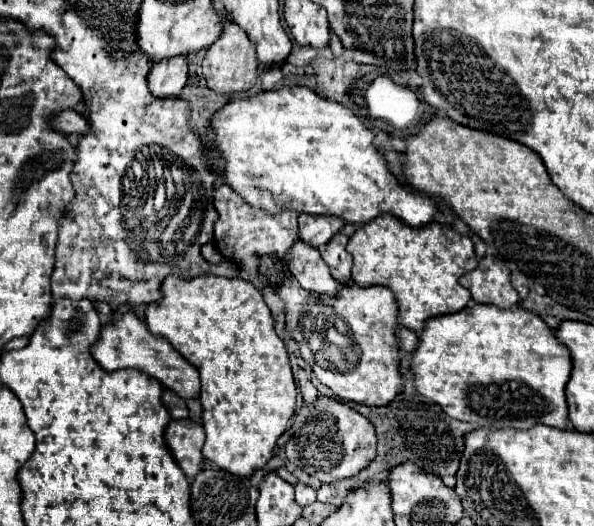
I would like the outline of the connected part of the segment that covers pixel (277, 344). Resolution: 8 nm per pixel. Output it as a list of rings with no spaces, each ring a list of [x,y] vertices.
[[[212,274],[184,280],[168,276],[162,284],[162,300],[146,308],[146,326],[152,334],[164,336],[200,374],[200,404],[206,442],[202,456],[220,470],[250,478],[272,458],[278,438],[286,432],[288,420],[298,408],[298,392],[284,342],[274,330],[274,318],[264,304],[260,290],[240,278],[228,280]]]

